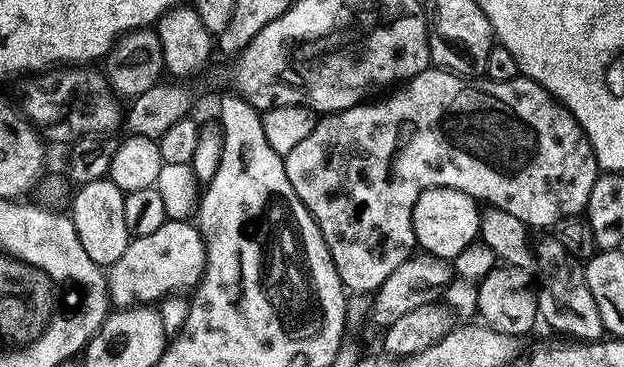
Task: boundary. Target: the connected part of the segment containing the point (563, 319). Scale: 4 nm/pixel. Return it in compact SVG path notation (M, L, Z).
M546 235L543 241L532 245L533 264L538 267L536 273L536 296L538 298L538 315L544 322L560 333L568 333L569 338L582 343L597 341L603 336L600 311L596 311L596 299L592 299L592 291L588 291L585 272L574 273L575 266L564 247L553 235Z

